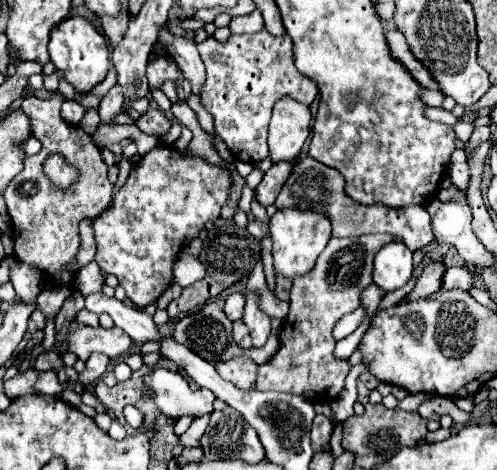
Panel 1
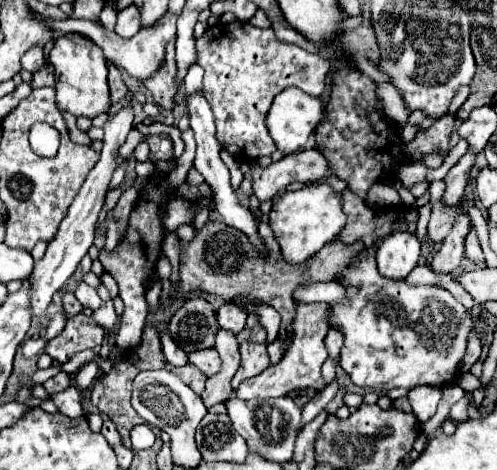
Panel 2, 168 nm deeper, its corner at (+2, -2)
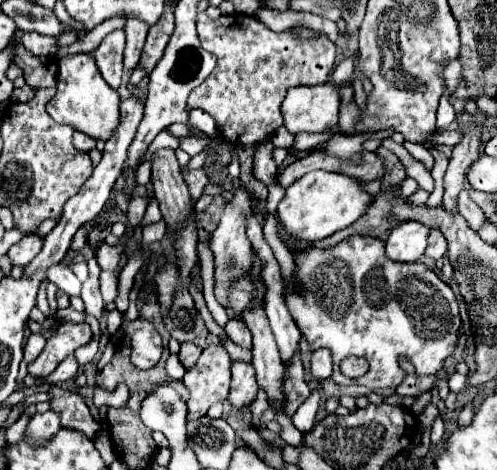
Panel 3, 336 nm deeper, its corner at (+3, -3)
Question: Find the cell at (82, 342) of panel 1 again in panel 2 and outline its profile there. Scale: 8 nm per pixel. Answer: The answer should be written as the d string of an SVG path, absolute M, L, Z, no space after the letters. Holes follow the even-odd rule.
M80 313L66 321L66 327L62 329L62 333L50 339L44 351L58 363L66 363L72 355L84 349L102 347L104 339L106 339L104 329L92 317L86 317L84 313Z

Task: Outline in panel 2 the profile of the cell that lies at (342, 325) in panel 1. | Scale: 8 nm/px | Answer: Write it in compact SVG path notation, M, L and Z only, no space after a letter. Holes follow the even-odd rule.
M330 329L328 335L326 335L326 339L324 339L324 343L326 343L326 349L328 349L330 357L336 357L340 353L340 349L342 349L344 335L338 333L338 331L334 331L334 329Z

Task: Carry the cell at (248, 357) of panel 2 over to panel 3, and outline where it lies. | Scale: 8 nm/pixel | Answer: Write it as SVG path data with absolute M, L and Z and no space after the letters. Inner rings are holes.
M233 362L231 366L231 388L227 400L235 408L245 408L257 398L257 380L251 364L245 362Z

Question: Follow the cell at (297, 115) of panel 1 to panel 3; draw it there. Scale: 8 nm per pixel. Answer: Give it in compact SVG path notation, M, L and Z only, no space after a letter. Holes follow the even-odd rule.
M331 82L291 88L281 106L285 128L291 134L325 132L337 124L339 104L339 88Z

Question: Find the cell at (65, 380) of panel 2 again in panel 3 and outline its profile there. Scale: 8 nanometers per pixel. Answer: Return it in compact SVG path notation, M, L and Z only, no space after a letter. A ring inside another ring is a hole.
M59 386L49 388L53 400L51 400L51 410L61 416L61 426L69 430L79 430L83 432L89 440L95 440L97 434L107 434L99 422L89 412L89 406L81 398L81 394L63 390Z

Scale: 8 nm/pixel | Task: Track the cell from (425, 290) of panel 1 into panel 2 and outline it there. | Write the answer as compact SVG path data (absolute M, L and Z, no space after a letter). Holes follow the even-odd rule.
M462 211L454 223L454 229L444 239L444 243L438 247L438 251L430 261L434 273L452 273L460 265L464 253L464 239L468 231L470 231L470 217L466 215L466 211Z

